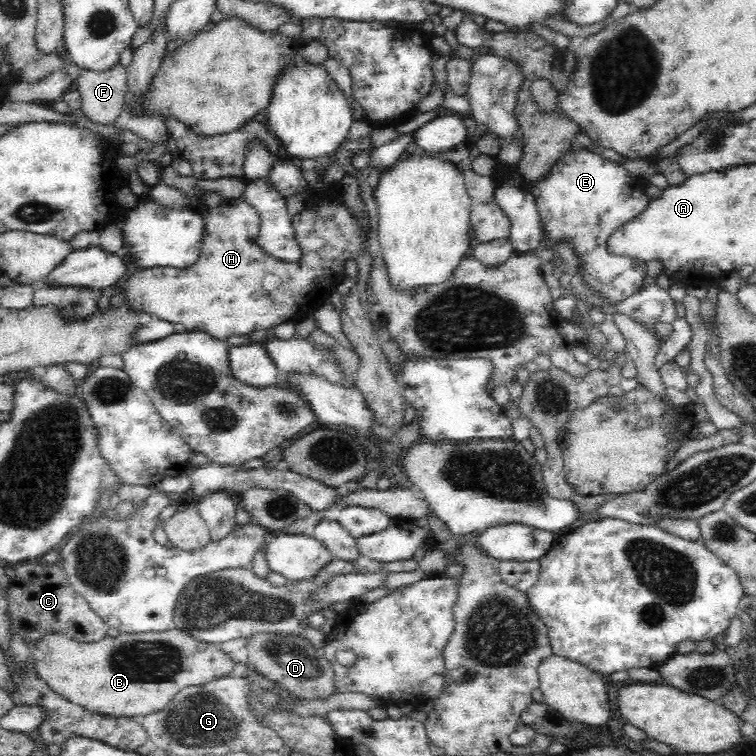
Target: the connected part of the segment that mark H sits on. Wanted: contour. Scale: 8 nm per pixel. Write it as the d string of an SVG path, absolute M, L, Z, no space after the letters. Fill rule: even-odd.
M330 185L330 189L324 193L312 194L307 198L305 208L292 216L294 234L301 250L301 257L294 262L270 258L258 248L259 217L255 208L243 198L222 199L218 206L209 207L208 212L202 216L205 218L206 232L202 238L200 260L188 270L172 267L130 268L122 278L122 296L124 306L133 312L148 312L150 316L158 316L158 320L165 320L170 324L180 322L187 331L208 333L212 338L222 341L230 336L246 336L254 330L270 330L290 320L297 322L312 314L336 290L336 280L344 273L346 260L353 260L358 249L366 245L369 232L363 232L356 226L345 204L342 204L335 185ZM268 276L274 276L276 282L270 282Z

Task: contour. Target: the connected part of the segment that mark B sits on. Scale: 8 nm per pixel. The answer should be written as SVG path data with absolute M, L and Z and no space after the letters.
M175 629L160 633L120 633L116 638L107 636L98 642L78 642L64 634L44 634L30 649L35 675L54 692L74 704L82 705L90 713L119 717L143 717L162 710L186 686L213 681L230 675L236 669L230 655L220 651L217 646L195 640Z

